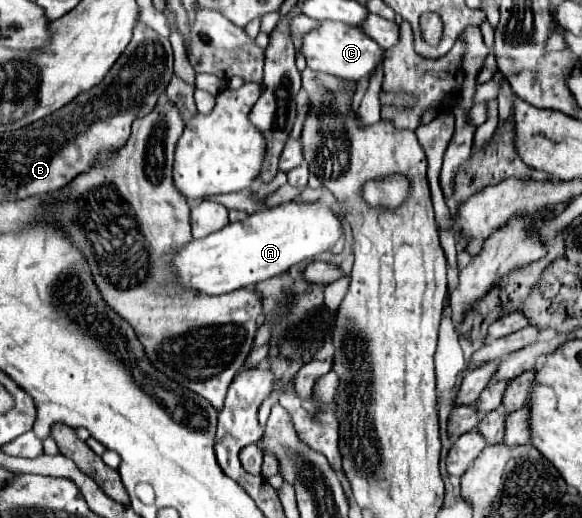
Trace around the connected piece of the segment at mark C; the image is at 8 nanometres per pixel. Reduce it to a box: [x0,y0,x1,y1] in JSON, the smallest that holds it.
[298,20,382,82]

